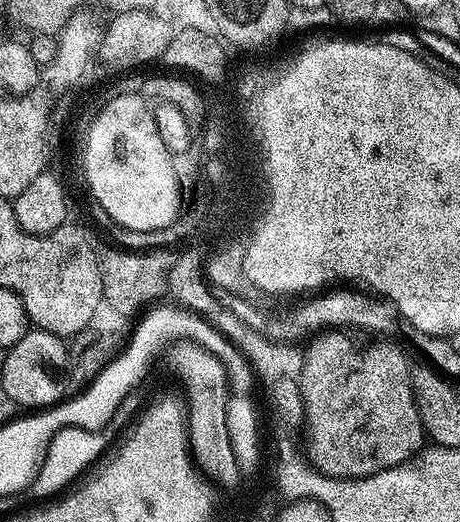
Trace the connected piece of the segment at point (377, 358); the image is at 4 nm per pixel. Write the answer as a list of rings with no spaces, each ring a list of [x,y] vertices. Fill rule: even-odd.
[[[318,332],[314,336],[304,346],[305,362],[300,375],[305,410],[304,442],[310,445],[309,465],[329,478],[366,478],[409,462],[423,449],[424,431],[410,388],[411,363],[406,362],[403,347],[390,340],[357,346],[346,332]]]

